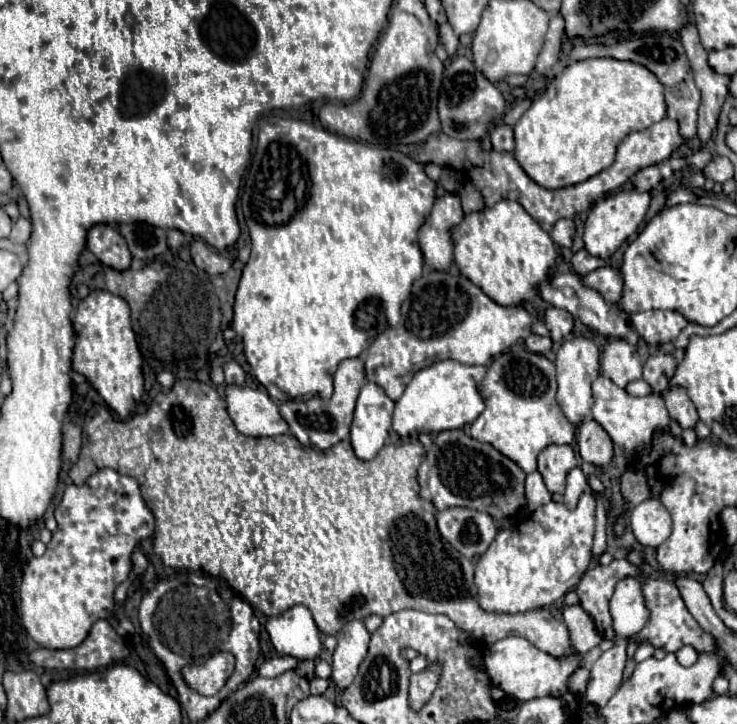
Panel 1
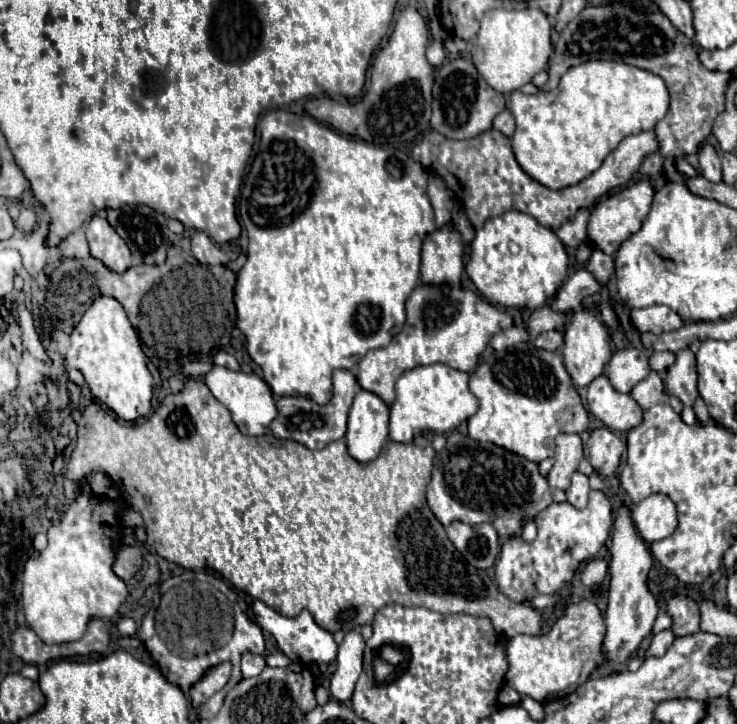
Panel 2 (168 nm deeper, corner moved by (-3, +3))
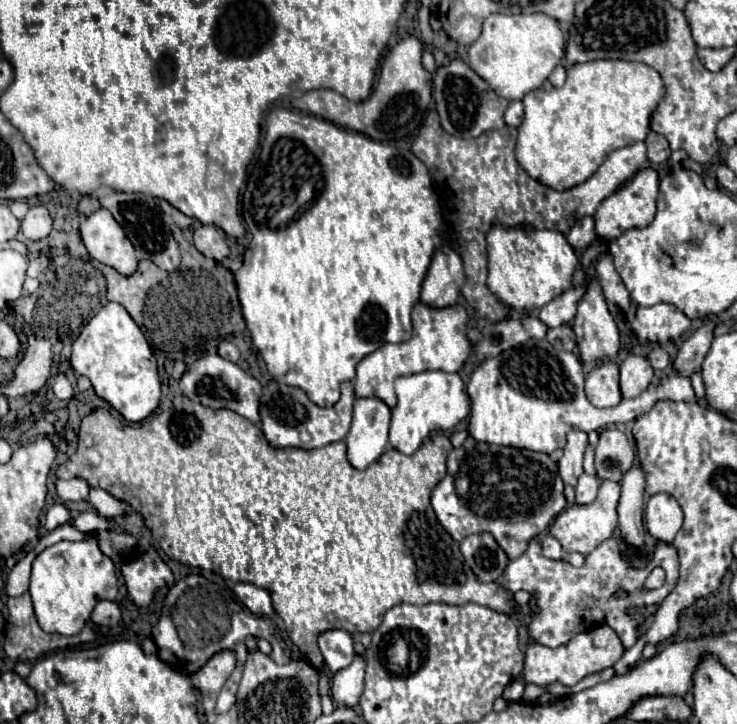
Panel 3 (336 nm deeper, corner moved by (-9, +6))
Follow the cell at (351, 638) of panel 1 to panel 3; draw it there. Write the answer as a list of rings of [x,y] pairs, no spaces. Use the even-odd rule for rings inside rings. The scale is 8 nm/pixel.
[[[355,654],[355,660],[333,674],[331,680],[331,696],[337,704],[357,706],[359,696],[363,692],[363,676],[365,676],[365,658]]]

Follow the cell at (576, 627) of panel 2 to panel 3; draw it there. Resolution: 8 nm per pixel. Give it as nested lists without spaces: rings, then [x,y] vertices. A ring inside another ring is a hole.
[[[601,624],[589,632],[581,632],[573,636],[567,644],[561,644],[557,648],[547,648],[543,644],[531,642],[525,650],[525,666],[523,666],[523,680],[527,684],[537,684],[537,686],[551,686],[555,682],[563,686],[575,686],[581,678],[597,674],[609,666],[613,666],[621,654],[625,652],[619,636],[615,630],[607,624]]]

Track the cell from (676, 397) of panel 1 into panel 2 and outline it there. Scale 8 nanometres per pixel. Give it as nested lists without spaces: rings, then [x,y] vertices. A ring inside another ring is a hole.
[[[683,349],[675,353],[675,363],[667,369],[665,391],[679,397],[683,405],[693,405],[697,399],[697,369],[695,369],[695,353],[691,349]]]

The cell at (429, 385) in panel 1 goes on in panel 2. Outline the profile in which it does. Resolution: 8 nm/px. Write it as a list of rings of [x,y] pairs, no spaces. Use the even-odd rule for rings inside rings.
[[[441,363],[427,365],[427,367],[415,367],[403,373],[395,385],[397,399],[391,405],[389,439],[397,443],[407,443],[423,431],[449,433],[457,429],[479,407],[479,401],[475,399],[475,395],[471,395],[467,383],[469,383],[467,373],[451,369]]]

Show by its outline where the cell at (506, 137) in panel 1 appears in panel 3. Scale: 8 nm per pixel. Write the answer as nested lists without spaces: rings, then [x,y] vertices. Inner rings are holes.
[[[521,100],[509,102],[509,106],[505,110],[505,124],[517,128],[521,124],[521,120],[523,120],[523,104],[521,104]]]

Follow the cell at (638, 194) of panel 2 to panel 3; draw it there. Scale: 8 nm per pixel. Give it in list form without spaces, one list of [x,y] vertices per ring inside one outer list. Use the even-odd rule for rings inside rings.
[[[645,168],[635,174],[631,184],[619,188],[615,194],[605,198],[597,212],[595,212],[595,230],[601,238],[607,242],[617,240],[625,230],[629,228],[645,228],[653,222],[655,216],[655,202],[657,202],[657,188],[659,188],[659,178],[653,168]]]

